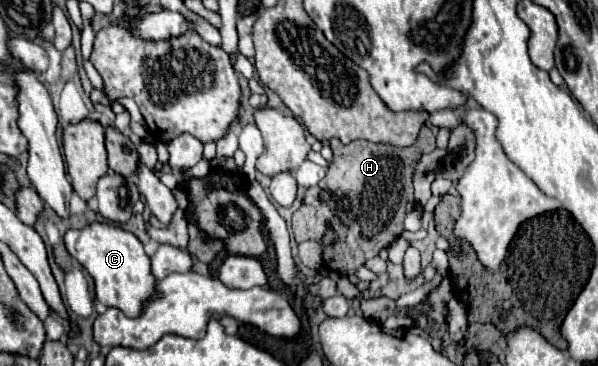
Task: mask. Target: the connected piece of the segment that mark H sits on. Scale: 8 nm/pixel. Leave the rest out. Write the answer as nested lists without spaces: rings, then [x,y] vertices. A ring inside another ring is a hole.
[[[425,126],[417,138],[417,144],[409,148],[397,148],[391,144],[373,144],[367,140],[355,140],[351,144],[341,144],[341,140],[331,140],[333,160],[329,164],[327,176],[313,188],[307,188],[303,204],[297,212],[293,212],[293,234],[297,242],[305,242],[311,238],[321,238],[325,232],[325,222],[329,220],[331,226],[339,232],[339,242],[329,246],[325,252],[325,266],[329,270],[345,270],[347,278],[355,282],[353,270],[363,266],[365,260],[377,256],[381,248],[387,248],[403,230],[403,218],[409,210],[415,208],[413,200],[413,170],[421,154],[435,150],[435,134]]]

